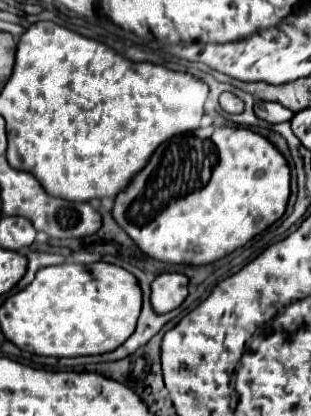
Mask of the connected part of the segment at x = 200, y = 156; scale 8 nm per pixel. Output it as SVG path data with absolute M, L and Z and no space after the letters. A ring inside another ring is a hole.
M199 127L161 143L147 165L117 193L111 215L147 257L173 265L207 265L243 247L285 213L289 179L287 159L265 137L245 127Z

